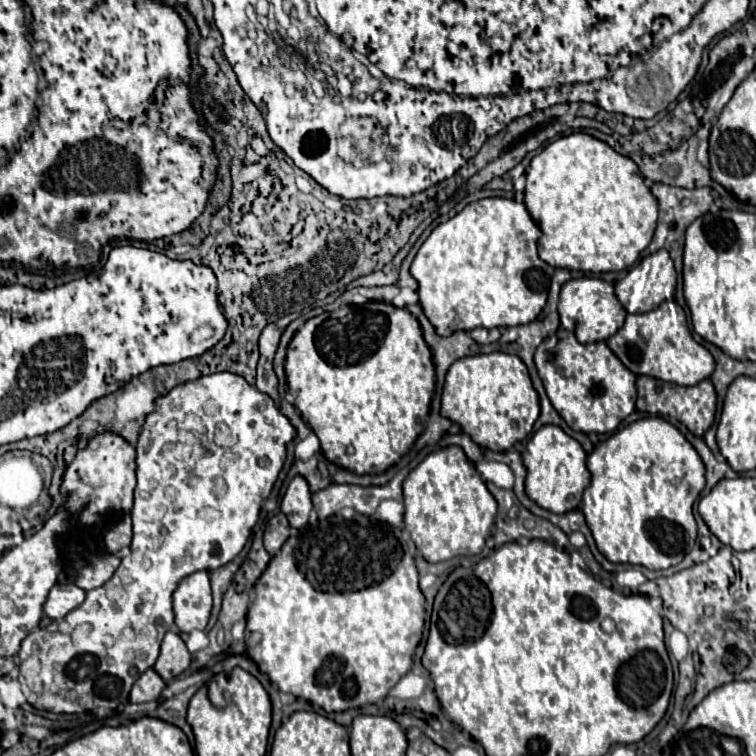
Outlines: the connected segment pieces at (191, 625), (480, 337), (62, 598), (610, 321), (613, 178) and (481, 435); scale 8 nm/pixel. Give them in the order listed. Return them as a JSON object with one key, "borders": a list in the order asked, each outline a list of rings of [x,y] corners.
{"borders":[[[[195,572],[181,580],[179,588],[173,594],[173,610],[175,610],[175,624],[179,632],[191,632],[195,628],[205,630],[211,615],[211,586],[207,572]]],[[[477,328],[477,330],[471,330],[469,332],[473,340],[477,340],[479,344],[489,344],[493,340],[499,340],[499,330],[485,330],[485,328]]],[[[55,584],[49,592],[49,598],[43,606],[45,616],[59,620],[67,616],[73,608],[77,608],[85,600],[85,590],[81,590],[75,584]]],[[[573,278],[561,286],[559,294],[559,318],[561,326],[577,336],[581,344],[589,342],[601,342],[613,336],[625,322],[627,312],[623,312],[623,306],[619,304],[615,290],[609,282],[599,278]]],[[[589,134],[561,136],[531,160],[527,170],[525,206],[541,230],[541,238],[537,240],[541,260],[555,268],[593,274],[617,272],[633,266],[639,254],[649,246],[657,224],[657,200],[645,186],[637,164]]],[[[503,352],[467,356],[453,362],[447,372],[441,396],[441,416],[459,424],[479,446],[493,452],[505,452],[533,430],[539,416],[539,396],[521,358]]]]}

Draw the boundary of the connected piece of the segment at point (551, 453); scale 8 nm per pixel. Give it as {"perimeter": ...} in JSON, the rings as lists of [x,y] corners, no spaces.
{"perimeter":[[[543,426],[539,428],[527,442],[527,450],[523,454],[523,466],[527,470],[525,492],[533,502],[541,508],[551,510],[555,514],[577,510],[581,504],[581,494],[591,482],[591,474],[585,466],[585,450],[577,440],[567,436],[559,426]]]}

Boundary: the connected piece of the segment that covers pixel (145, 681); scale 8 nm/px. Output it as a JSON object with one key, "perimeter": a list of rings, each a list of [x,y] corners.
{"perimeter":[[[147,670],[145,674],[141,674],[141,678],[133,684],[131,696],[129,700],[133,704],[143,704],[143,702],[153,702],[161,696],[161,692],[165,690],[165,682],[163,678],[155,672],[155,670]]]}

